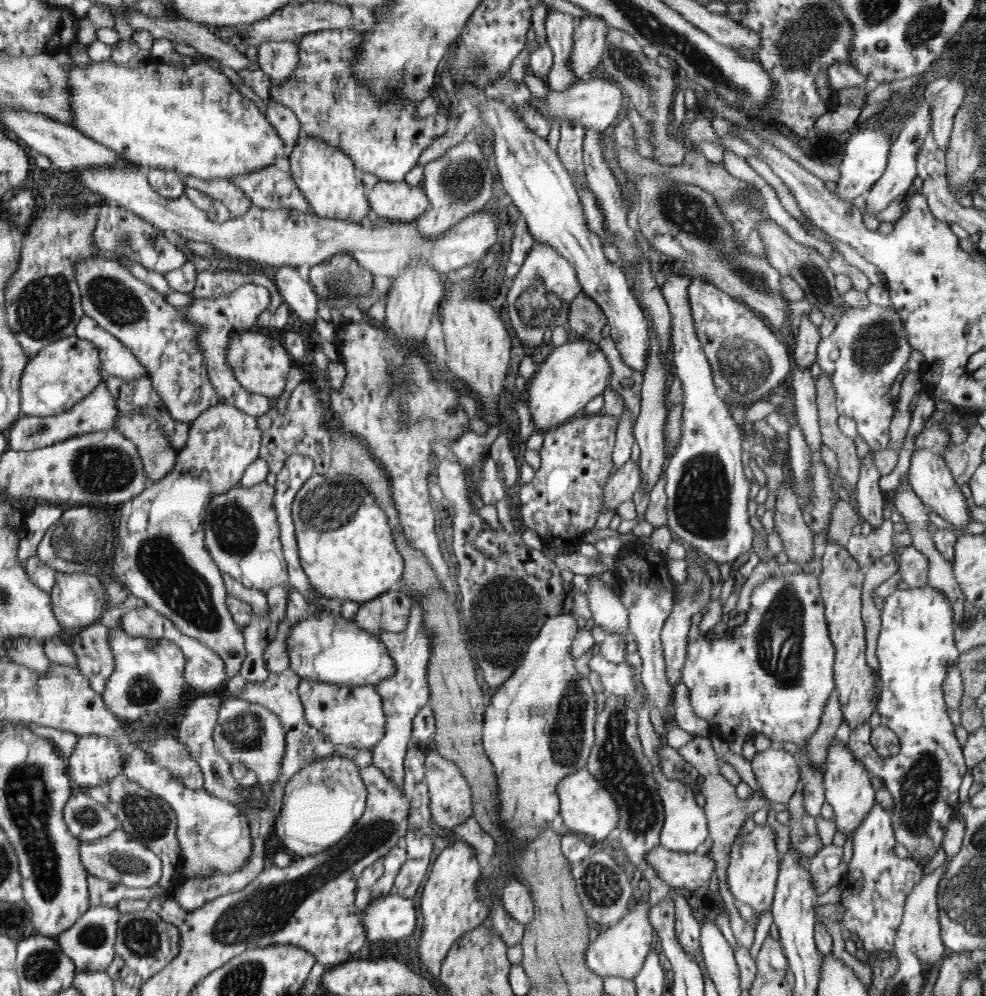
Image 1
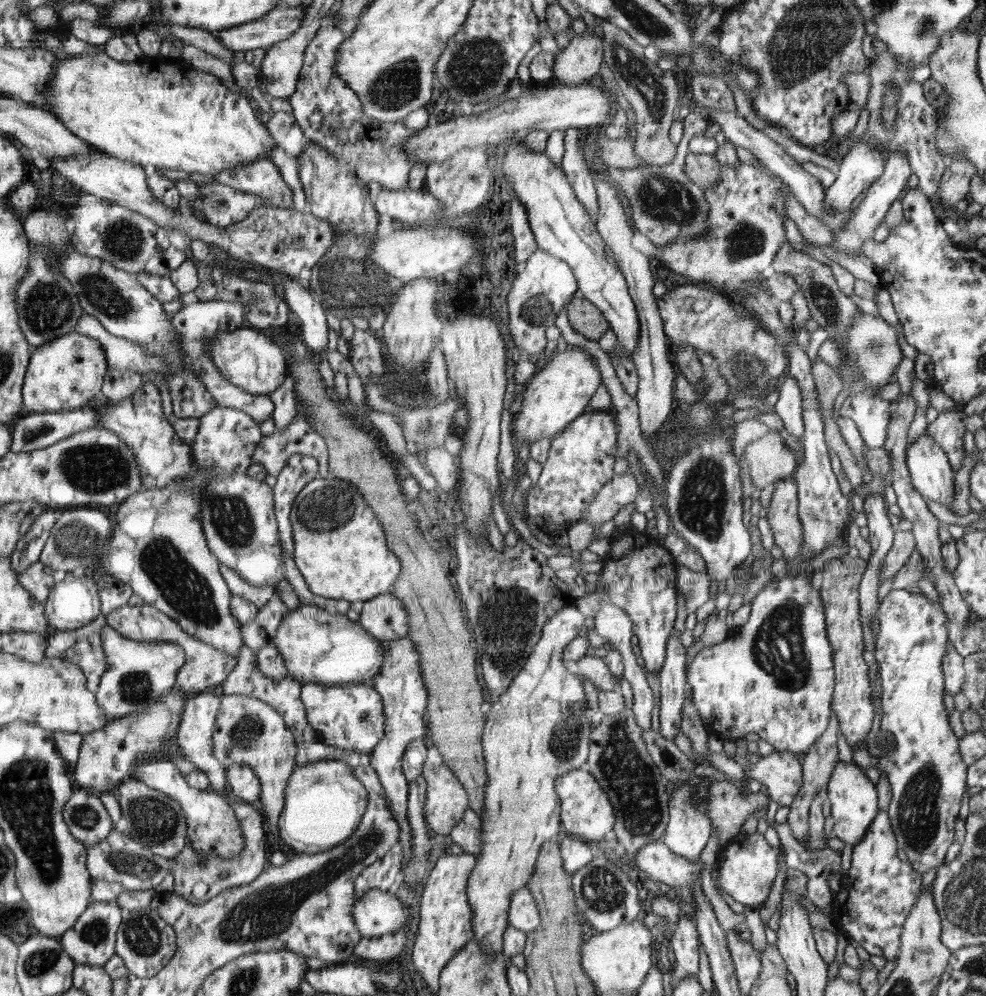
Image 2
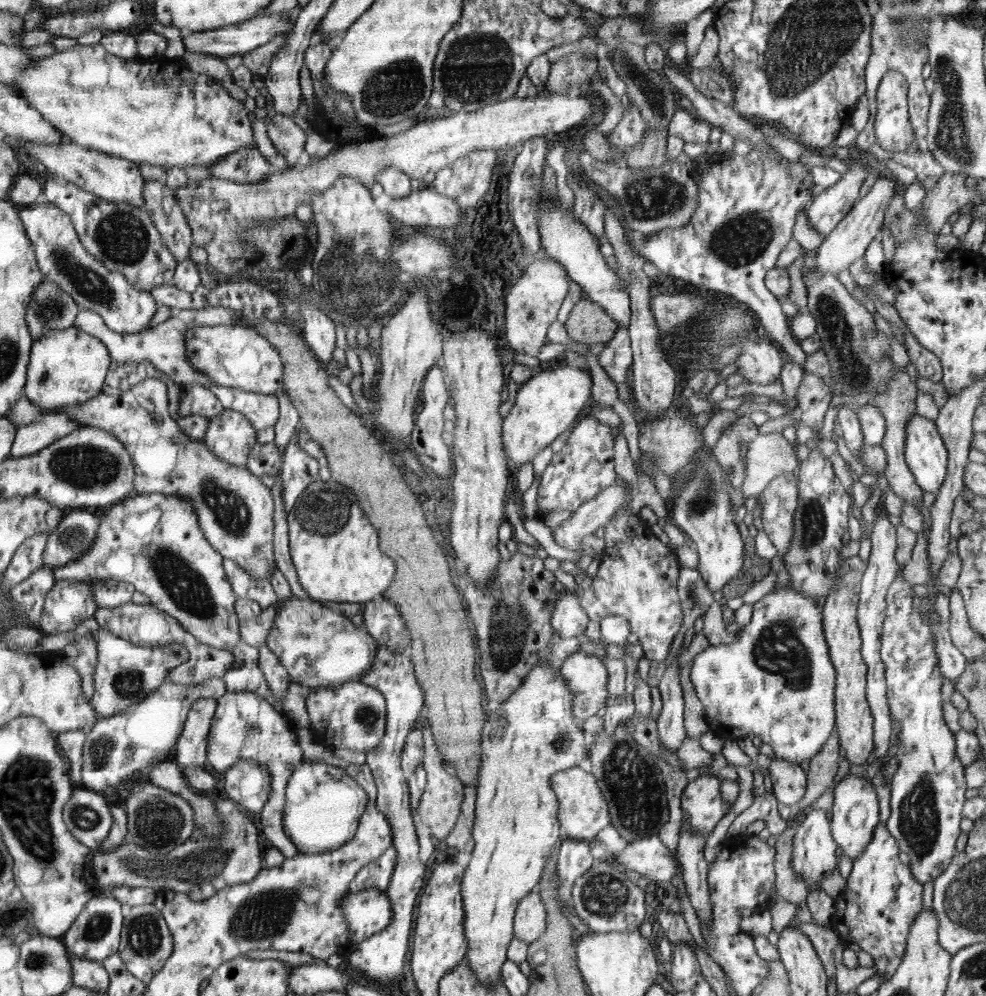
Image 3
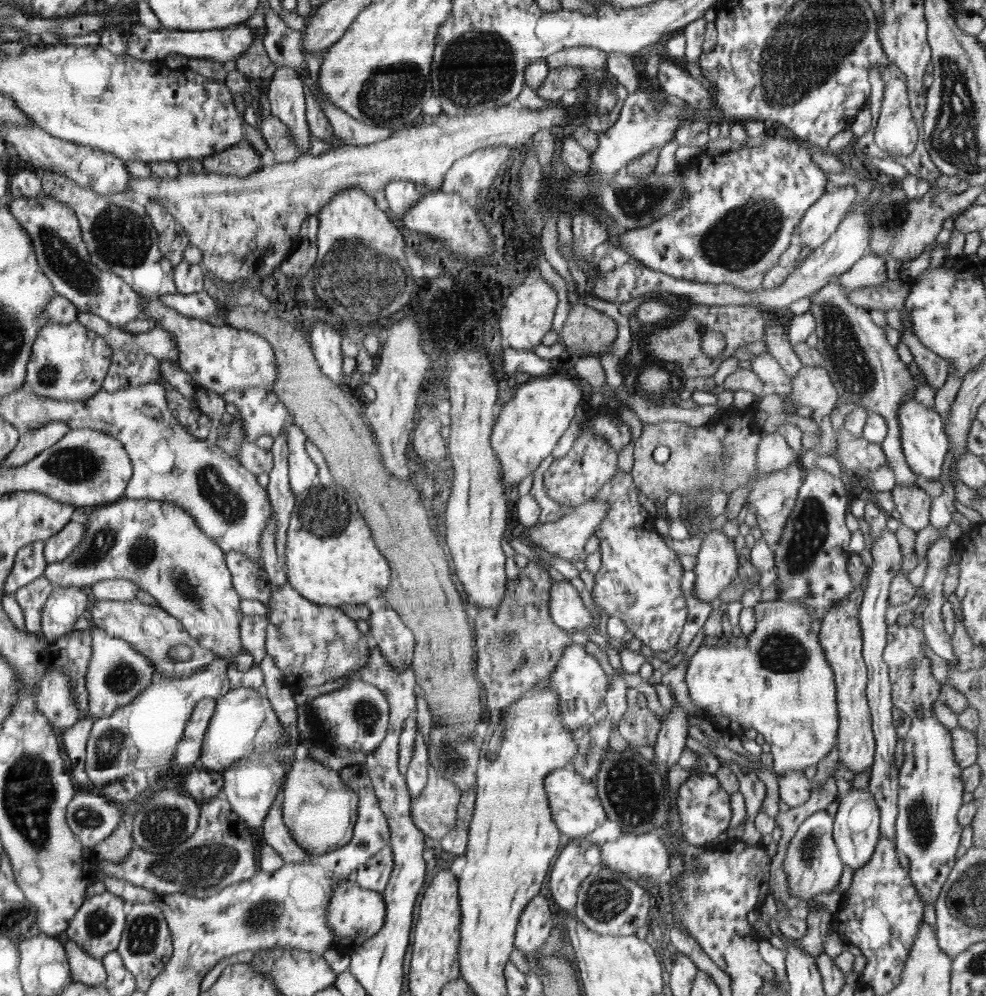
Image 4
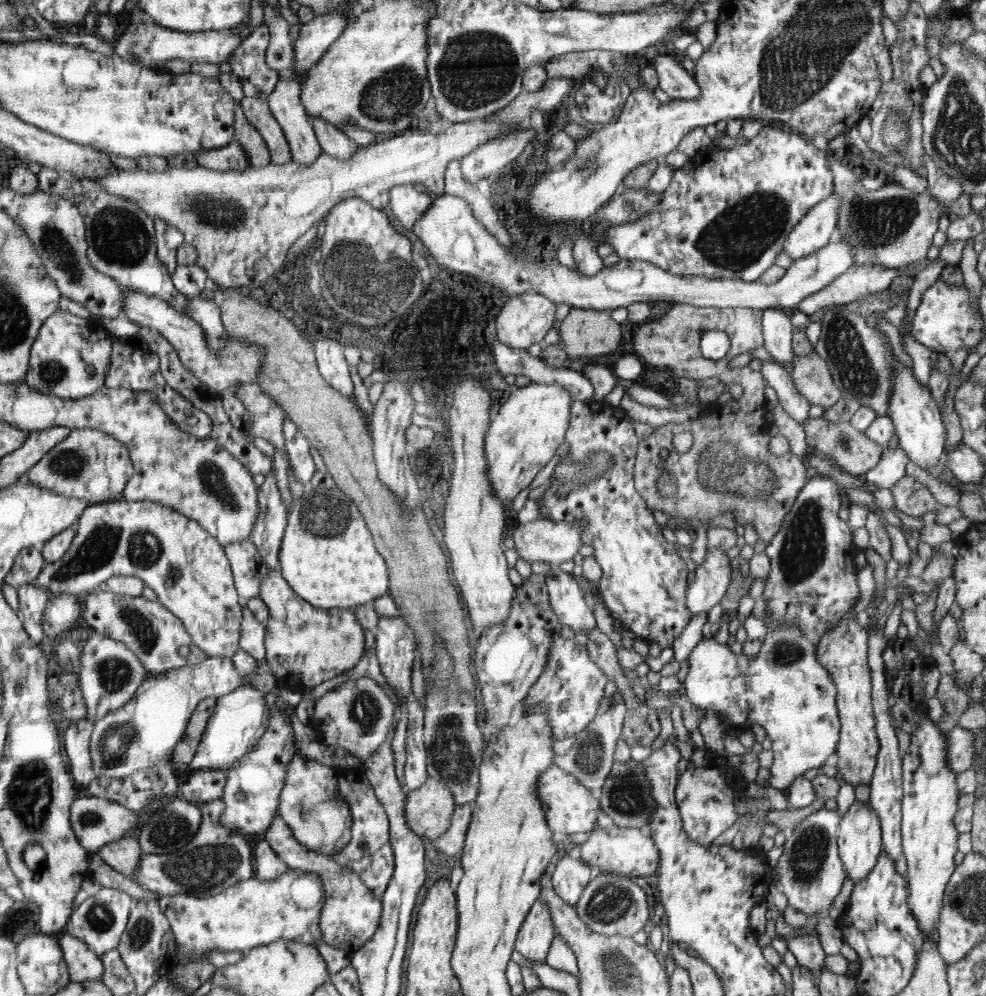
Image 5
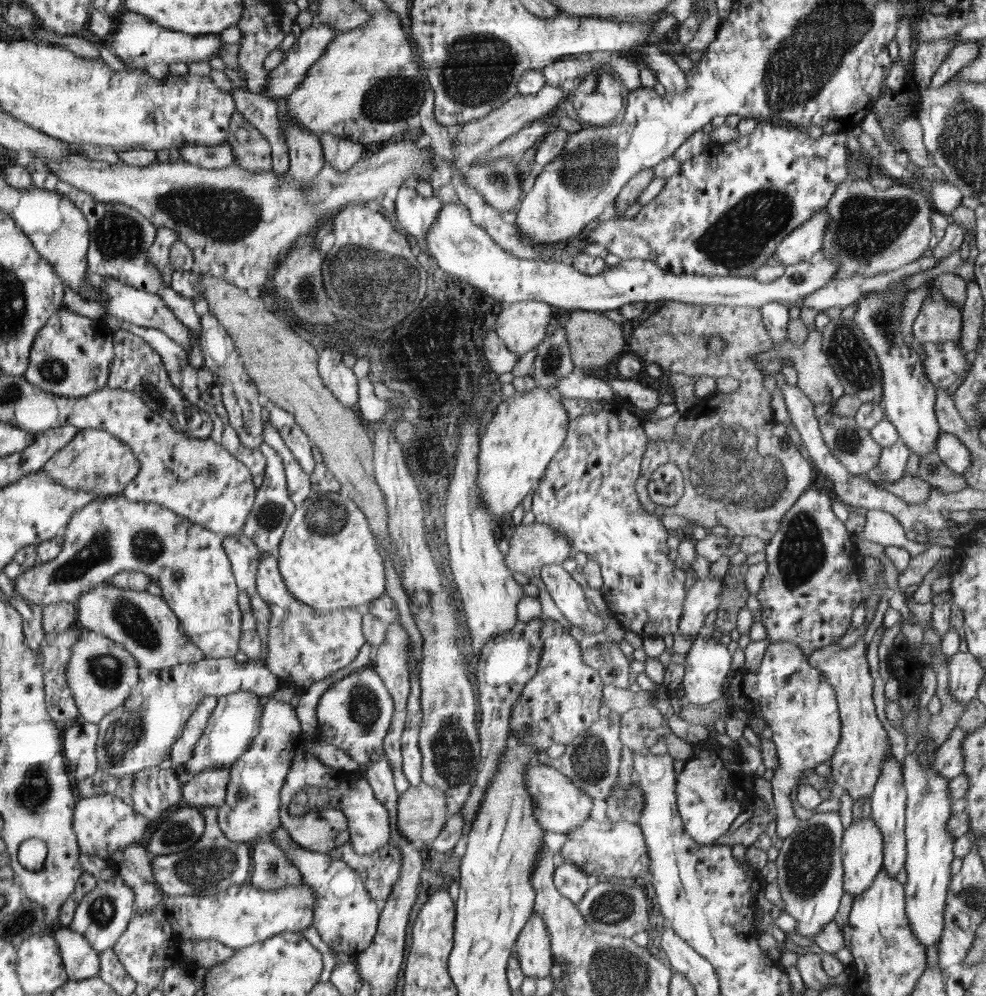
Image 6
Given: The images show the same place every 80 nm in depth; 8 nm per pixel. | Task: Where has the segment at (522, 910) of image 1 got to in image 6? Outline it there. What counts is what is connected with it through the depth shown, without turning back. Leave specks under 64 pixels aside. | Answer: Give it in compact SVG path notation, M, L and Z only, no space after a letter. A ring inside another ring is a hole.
M531 916L515 946L525 977L544 979L549 975L553 965L551 936L542 916Z

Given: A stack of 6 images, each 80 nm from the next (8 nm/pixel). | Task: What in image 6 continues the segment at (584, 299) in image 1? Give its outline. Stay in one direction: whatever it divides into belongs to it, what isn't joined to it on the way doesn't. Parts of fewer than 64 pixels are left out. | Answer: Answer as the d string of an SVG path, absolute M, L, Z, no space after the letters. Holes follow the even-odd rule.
M572 311L563 326L571 350L571 359L576 370L586 376L603 377L608 373L604 370L620 356L624 350L624 334L618 323L612 322L608 315L597 311Z

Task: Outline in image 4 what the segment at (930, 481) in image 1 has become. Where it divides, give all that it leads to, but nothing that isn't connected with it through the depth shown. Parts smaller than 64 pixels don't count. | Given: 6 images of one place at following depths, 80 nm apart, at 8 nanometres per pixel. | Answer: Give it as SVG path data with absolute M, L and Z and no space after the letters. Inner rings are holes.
M915 394L908 395L902 401L902 407L898 409L898 422L900 422L902 450L910 470L924 478L940 480L949 443L944 431L943 418L936 412L936 408L926 408L916 402Z

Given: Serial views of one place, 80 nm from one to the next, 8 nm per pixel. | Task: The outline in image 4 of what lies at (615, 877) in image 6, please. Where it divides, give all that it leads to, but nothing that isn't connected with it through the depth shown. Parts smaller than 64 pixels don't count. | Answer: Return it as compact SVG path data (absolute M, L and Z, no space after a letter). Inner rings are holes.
M658 833L621 835L614 843L599 846L602 867L640 878L662 879L669 869L668 848Z

